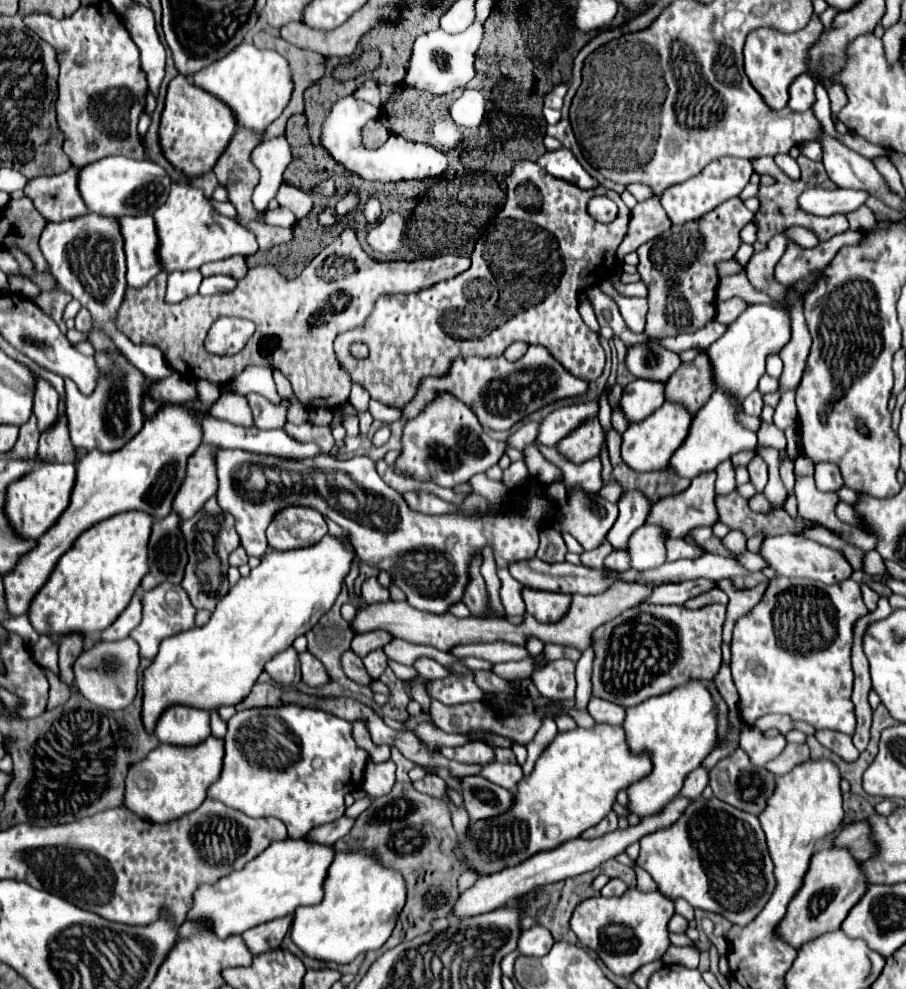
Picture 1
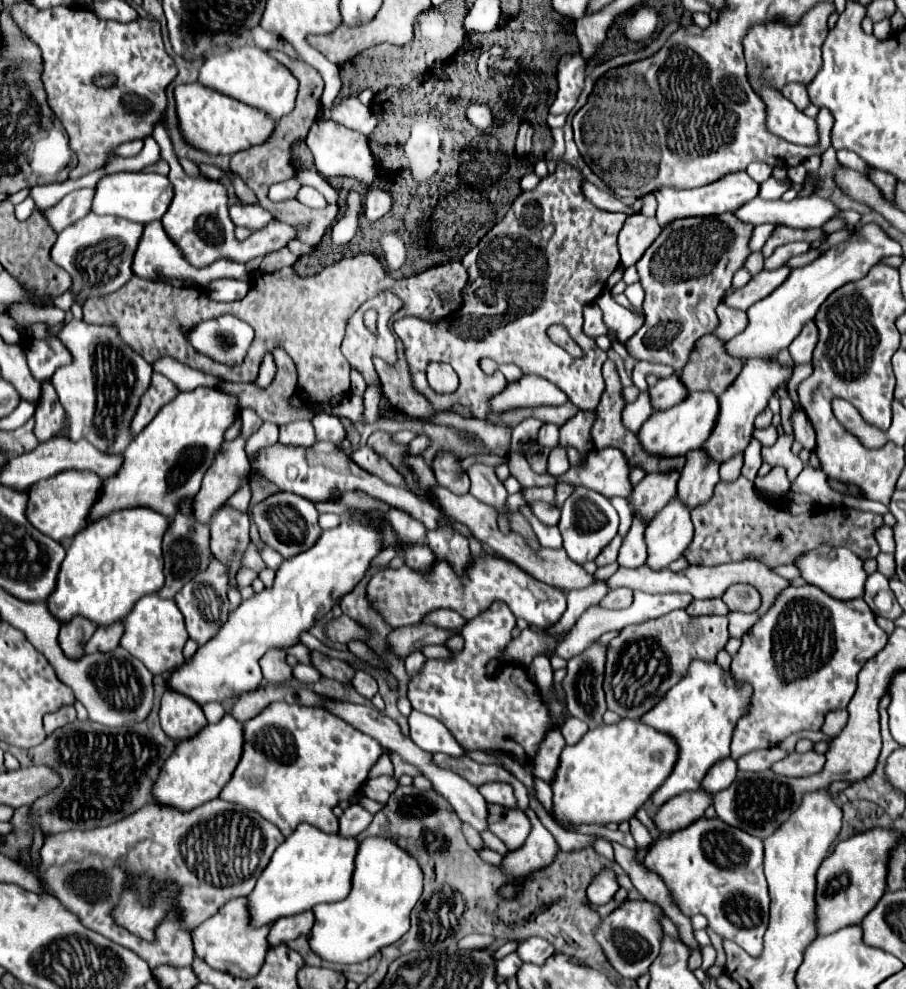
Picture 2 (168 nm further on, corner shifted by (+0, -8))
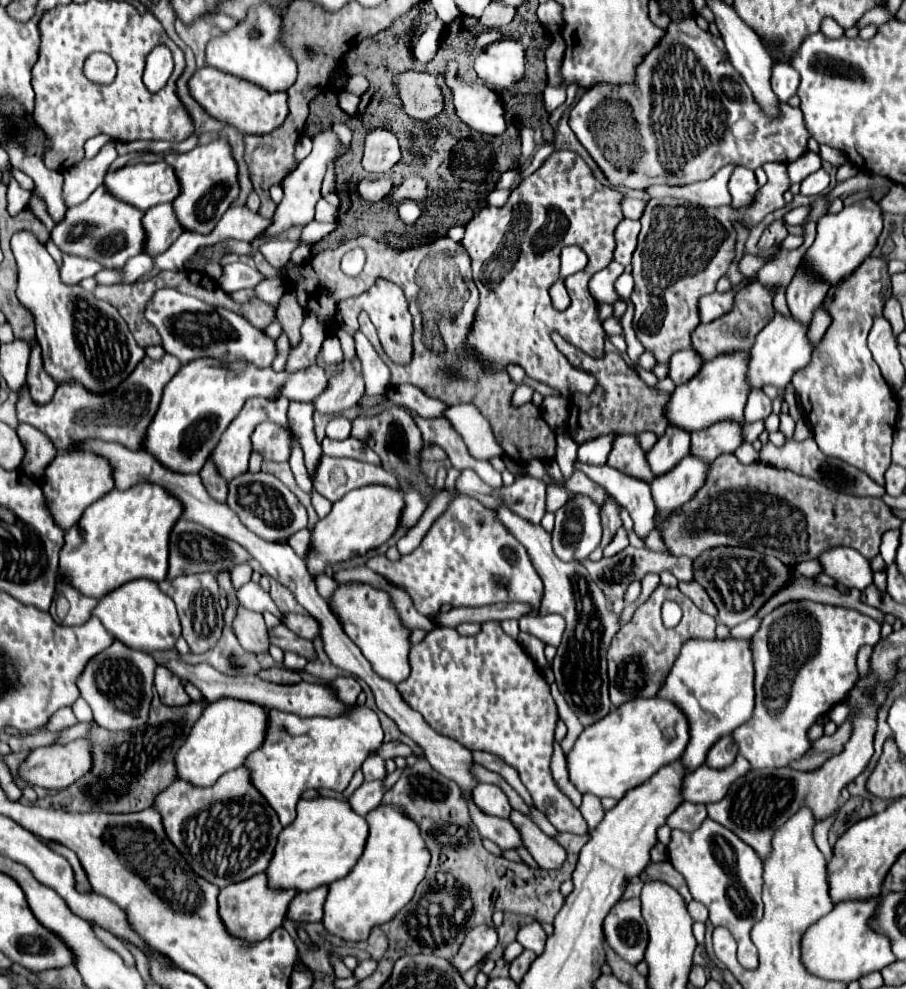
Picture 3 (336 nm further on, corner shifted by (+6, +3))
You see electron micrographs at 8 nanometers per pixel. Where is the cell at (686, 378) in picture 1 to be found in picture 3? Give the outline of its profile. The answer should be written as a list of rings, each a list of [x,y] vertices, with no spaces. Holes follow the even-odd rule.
[[[754,282],[754,284],[746,286],[744,290],[740,290],[740,294],[736,294],[734,308],[728,314],[724,314],[718,320],[696,326],[696,330],[692,332],[692,350],[700,356],[702,362],[708,362],[708,360],[712,360],[712,358],[716,358],[720,354],[732,354],[732,352],[740,352],[740,350],[750,350],[756,334],[772,318],[774,318],[772,292],[766,290],[760,282]]]

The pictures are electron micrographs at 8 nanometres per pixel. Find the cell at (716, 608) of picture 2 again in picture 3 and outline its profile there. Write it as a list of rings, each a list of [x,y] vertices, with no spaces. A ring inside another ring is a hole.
[[[698,582],[678,584],[678,588],[680,588],[680,592],[682,592],[684,596],[688,596],[688,598],[690,598],[702,612],[706,612],[706,614],[710,614],[710,616],[716,616],[716,614],[718,614],[714,602],[710,600],[710,596],[706,594],[706,590],[704,590]]]

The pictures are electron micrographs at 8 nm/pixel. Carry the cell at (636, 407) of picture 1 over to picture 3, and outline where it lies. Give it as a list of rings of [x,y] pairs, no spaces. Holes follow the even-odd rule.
[[[682,350],[672,354],[668,360],[668,378],[678,386],[688,382],[692,376],[696,376],[696,370],[700,370],[702,362],[696,358],[694,350]]]

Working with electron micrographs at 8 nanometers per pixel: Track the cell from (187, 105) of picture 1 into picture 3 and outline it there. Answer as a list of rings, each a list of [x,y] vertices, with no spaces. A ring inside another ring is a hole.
[[[204,66],[194,72],[194,76],[188,80],[190,96],[206,110],[208,116],[214,120],[234,126],[244,134],[268,134],[276,130],[284,118],[288,116],[288,94],[268,94],[266,90],[260,90],[260,86],[252,86],[252,82],[244,82],[240,78],[232,78],[228,74],[220,74],[220,70],[212,70],[210,66]]]

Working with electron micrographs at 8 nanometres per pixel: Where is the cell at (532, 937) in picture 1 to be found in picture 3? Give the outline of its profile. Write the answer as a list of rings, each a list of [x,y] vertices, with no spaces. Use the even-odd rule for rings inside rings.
[[[532,922],[528,926],[522,926],[516,938],[524,948],[542,954],[544,952],[544,944],[546,944],[546,932],[542,930],[542,926],[538,922]]]

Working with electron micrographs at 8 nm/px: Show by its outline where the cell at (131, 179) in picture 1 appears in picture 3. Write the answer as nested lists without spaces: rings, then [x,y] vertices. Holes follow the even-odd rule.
[[[154,162],[154,164],[126,164],[118,170],[110,170],[104,178],[104,186],[108,192],[114,194],[114,198],[120,198],[122,202],[128,202],[130,206],[136,206],[138,210],[146,212],[148,208],[162,204],[162,202],[172,202],[180,188],[178,180],[174,176],[174,170],[166,162]]]

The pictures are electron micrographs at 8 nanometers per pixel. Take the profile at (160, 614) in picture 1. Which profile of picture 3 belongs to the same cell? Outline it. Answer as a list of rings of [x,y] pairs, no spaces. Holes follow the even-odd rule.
[[[132,580],[120,586],[120,590],[114,590],[108,594],[108,598],[102,598],[92,614],[102,620],[104,628],[114,634],[114,638],[144,654],[174,650],[176,640],[180,638],[180,620],[176,606],[172,598],[166,596],[152,580]]]

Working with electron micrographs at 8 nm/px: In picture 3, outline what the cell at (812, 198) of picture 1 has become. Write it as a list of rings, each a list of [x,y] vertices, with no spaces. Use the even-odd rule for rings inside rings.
[[[729,164],[718,170],[710,180],[704,180],[700,184],[688,184],[688,186],[653,185],[646,190],[651,197],[684,198],[688,202],[696,202],[700,206],[728,206],[732,204],[732,196],[726,188],[736,165]]]

